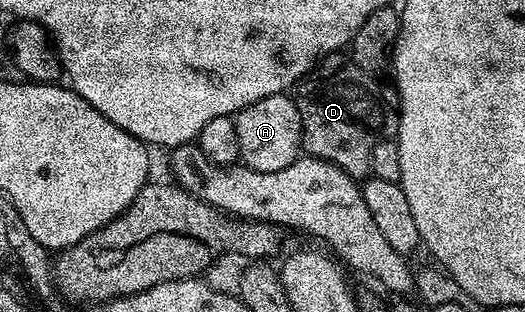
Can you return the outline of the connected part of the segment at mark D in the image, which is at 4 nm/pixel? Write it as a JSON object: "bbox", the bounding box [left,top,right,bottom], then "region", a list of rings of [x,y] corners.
{"bbox":[295,52,390,180],"region":[[[338,52],[321,59],[295,87],[295,101],[301,117],[301,144],[304,153],[311,158],[322,158],[347,172],[354,180],[361,180],[370,173],[371,152],[375,144],[386,137],[385,129],[390,129],[389,106],[377,95],[377,86],[366,71],[353,63],[352,57]]]}

